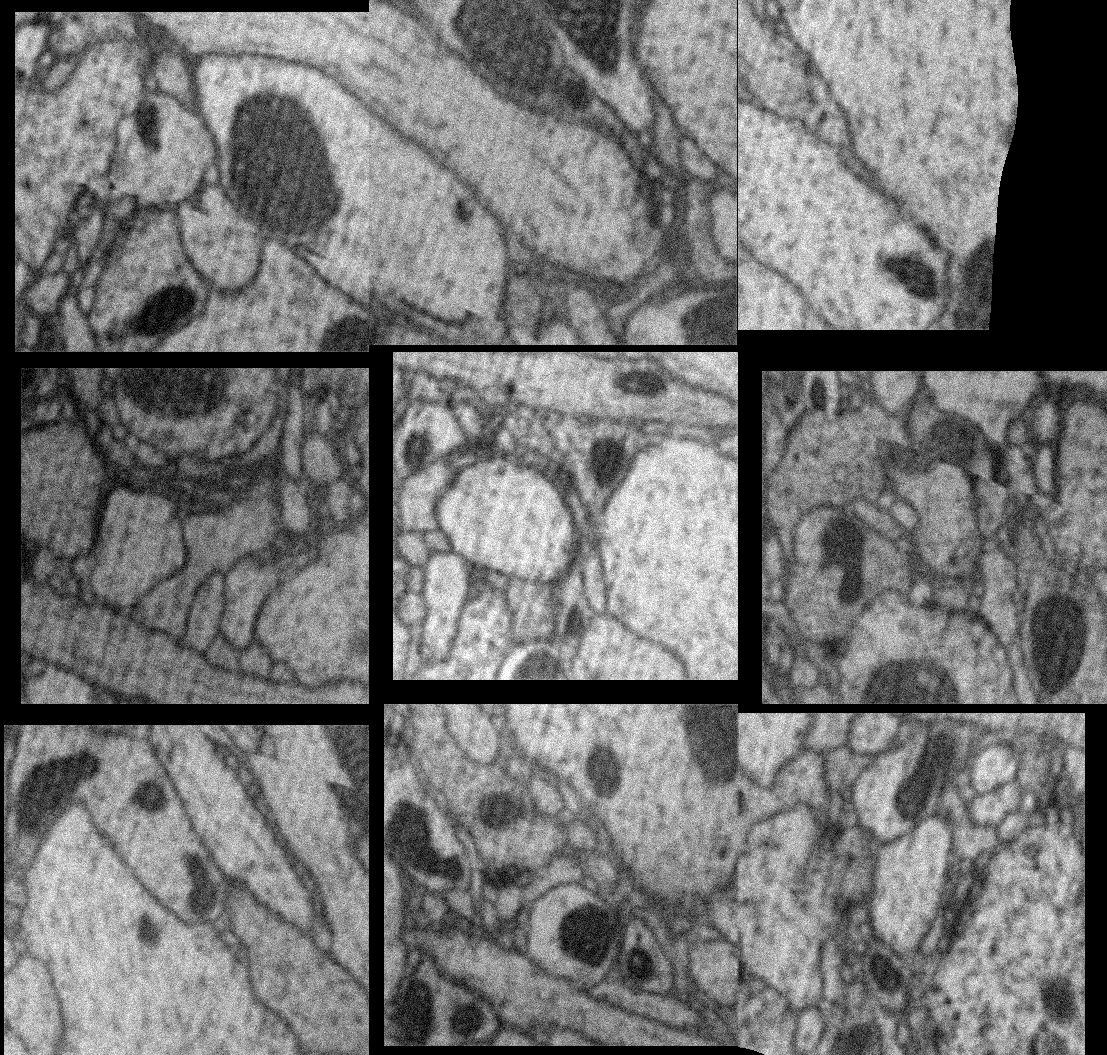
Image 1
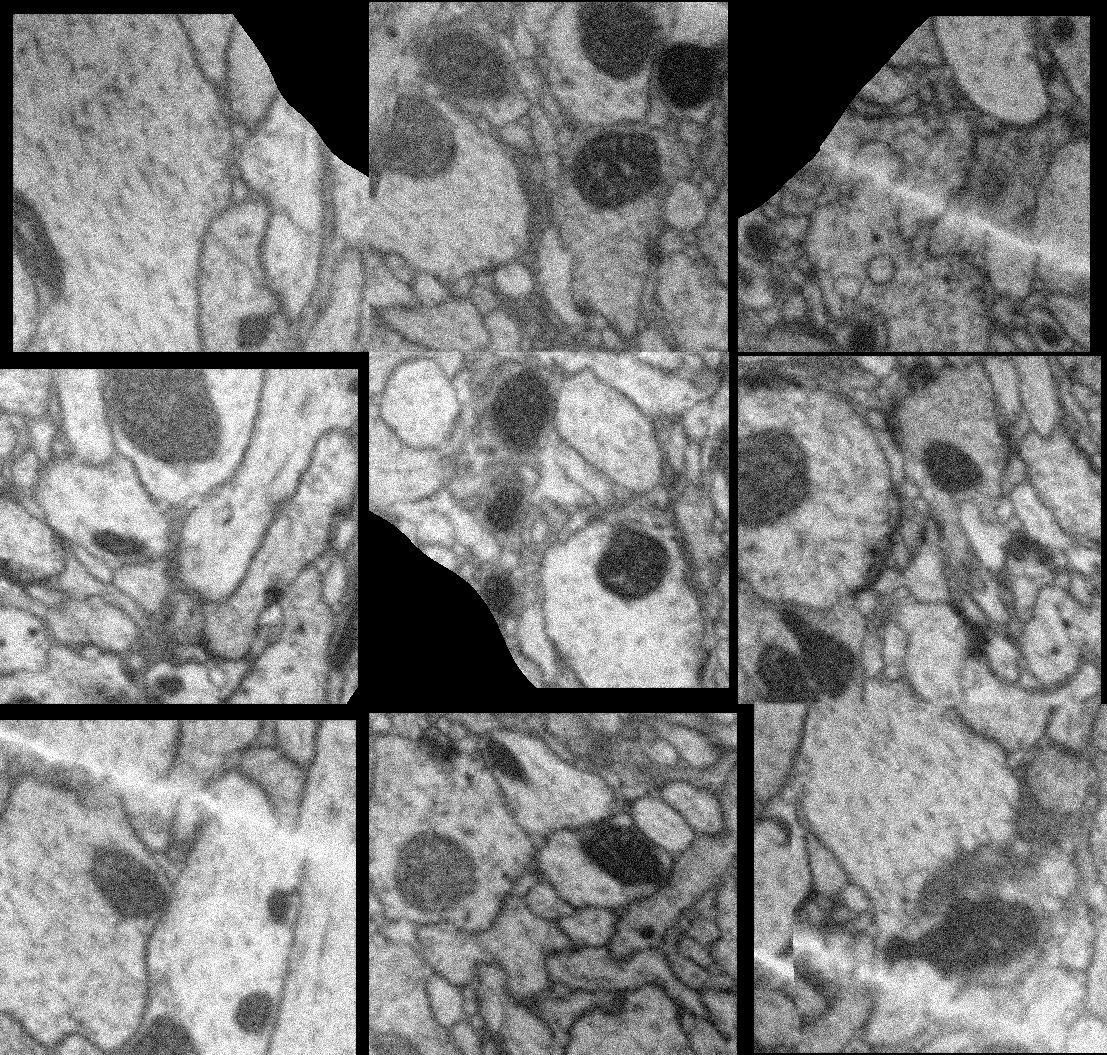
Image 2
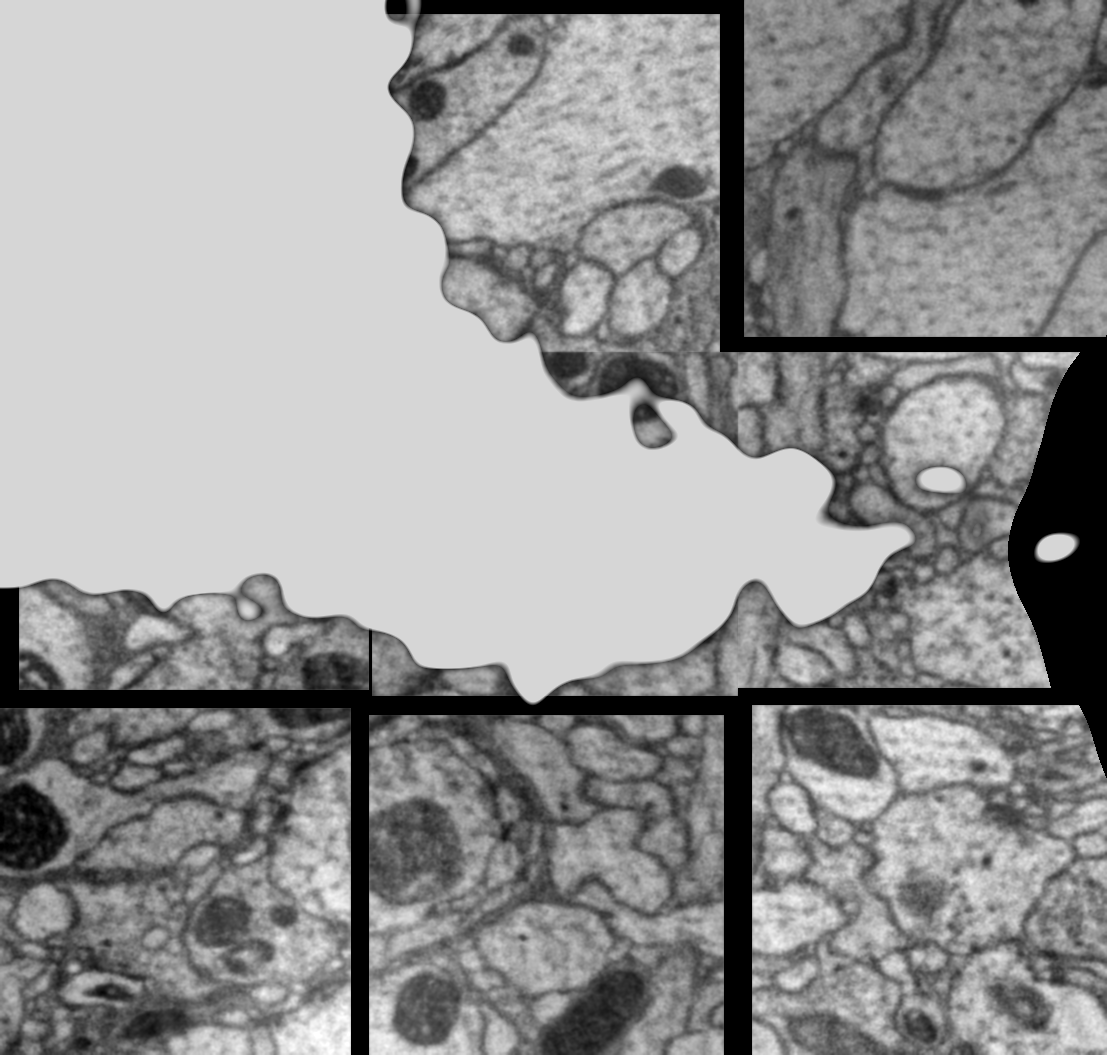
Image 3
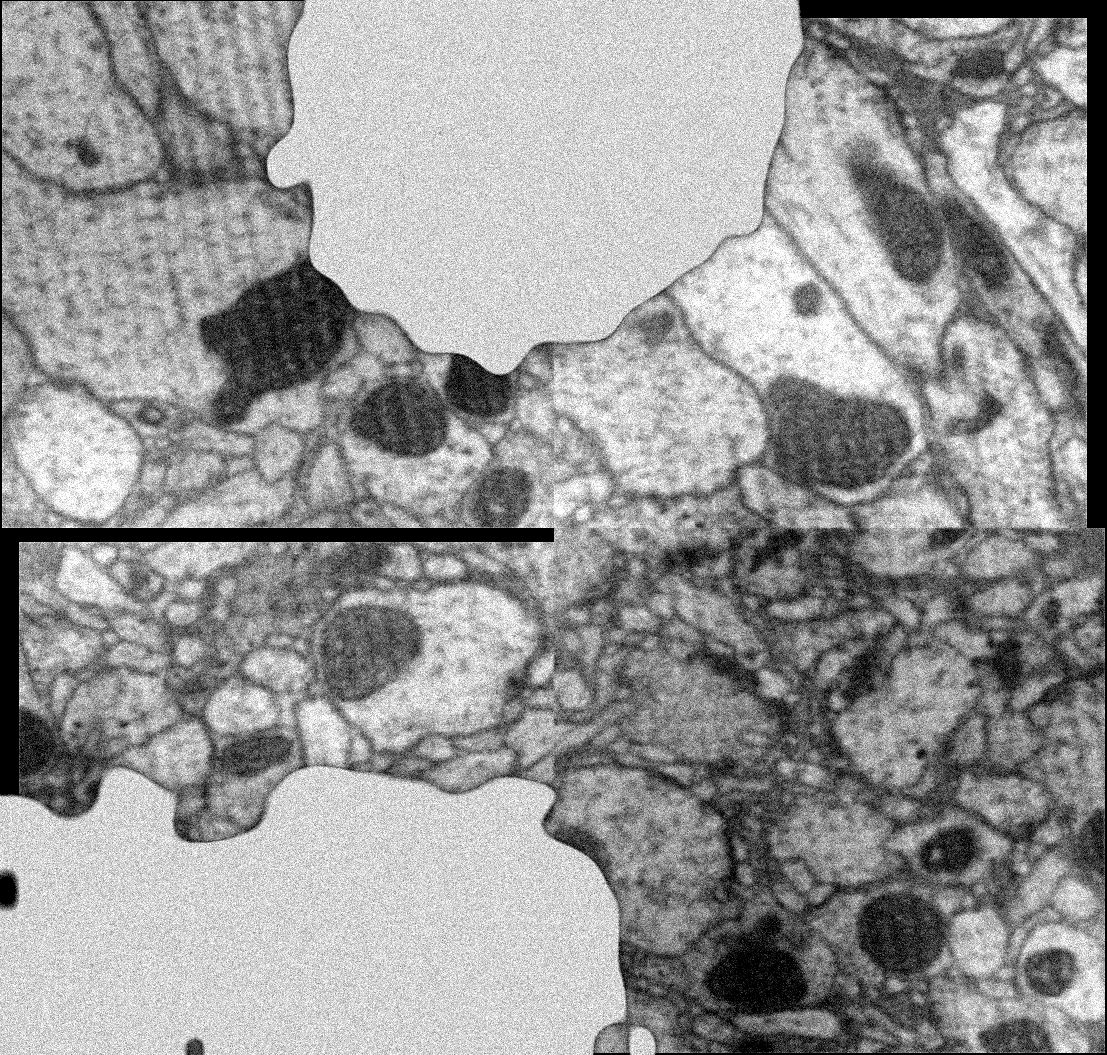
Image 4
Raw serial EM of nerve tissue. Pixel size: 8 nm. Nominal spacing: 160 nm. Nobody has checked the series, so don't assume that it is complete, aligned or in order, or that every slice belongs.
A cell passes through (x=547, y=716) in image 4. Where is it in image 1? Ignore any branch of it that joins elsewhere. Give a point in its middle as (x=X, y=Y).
(x=213, y=541)

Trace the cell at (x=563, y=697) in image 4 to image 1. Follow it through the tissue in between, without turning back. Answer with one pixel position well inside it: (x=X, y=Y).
(x=322, y=466)

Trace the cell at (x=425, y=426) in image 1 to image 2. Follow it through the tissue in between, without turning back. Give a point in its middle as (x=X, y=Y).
(x=1048, y=336)

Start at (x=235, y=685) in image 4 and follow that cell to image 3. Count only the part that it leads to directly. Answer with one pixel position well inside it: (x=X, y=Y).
(x=802, y=667)

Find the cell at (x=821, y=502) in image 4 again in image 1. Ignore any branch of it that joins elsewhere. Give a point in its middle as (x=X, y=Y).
(x=226, y=253)

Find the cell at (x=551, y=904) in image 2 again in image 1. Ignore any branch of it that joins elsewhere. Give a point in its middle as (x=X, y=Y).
(x=842, y=764)

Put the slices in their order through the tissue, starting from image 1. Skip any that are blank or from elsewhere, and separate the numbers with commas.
1, 3, 2, 4

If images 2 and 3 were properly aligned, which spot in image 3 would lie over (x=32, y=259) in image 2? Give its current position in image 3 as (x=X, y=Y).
(x=621, y=209)

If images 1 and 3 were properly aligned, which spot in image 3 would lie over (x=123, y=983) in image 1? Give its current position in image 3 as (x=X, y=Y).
(x=618, y=129)

